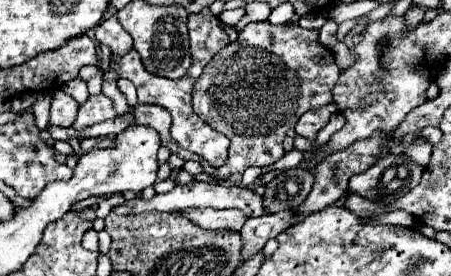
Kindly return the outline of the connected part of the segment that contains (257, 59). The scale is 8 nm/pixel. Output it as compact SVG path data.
M258 21L258 23L246 25L240 31L238 41L230 43L228 47L224 47L220 53L216 53L212 57L212 61L204 67L204 73L196 79L194 93L192 93L194 111L202 119L206 119L216 131L222 131L232 141L226 165L214 168L195 153L178 147L170 137L170 119L168 119L168 111L164 107L136 105L134 117L136 117L136 123L156 129L162 140L162 145L168 147L172 153L176 153L185 161L199 162L205 173L214 175L220 181L226 181L230 175L244 173L252 165L268 167L268 165L276 163L278 159L282 159L286 153L282 147L282 143L286 139L286 131L296 127L302 113L330 103L332 101L332 87L336 85L336 81L338 81L338 67L334 63L334 55L330 49L326 49L318 43L318 31L300 29L298 25L272 25L268 21Z

